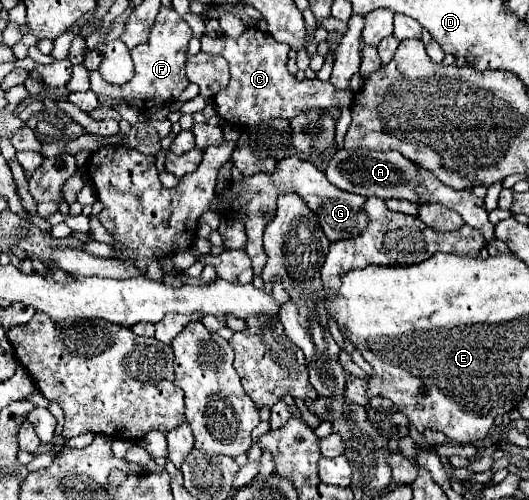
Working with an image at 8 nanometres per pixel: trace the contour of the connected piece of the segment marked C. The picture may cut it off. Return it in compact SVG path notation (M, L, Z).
M248 27L238 39L218 35L202 37L202 51L212 55L222 55L230 65L230 83L226 89L214 95L216 111L222 119L232 125L250 127L270 117L296 117L298 113L324 107L350 107L354 95L352 91L336 91L330 81L313 80L297 81L286 69L286 59L290 47L274 41L270 33L262 33L256 27Z

